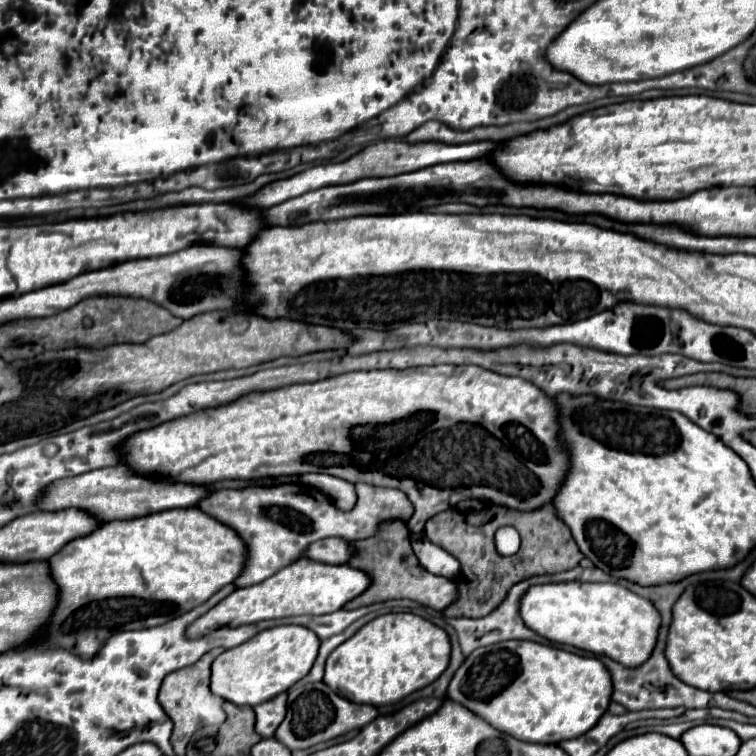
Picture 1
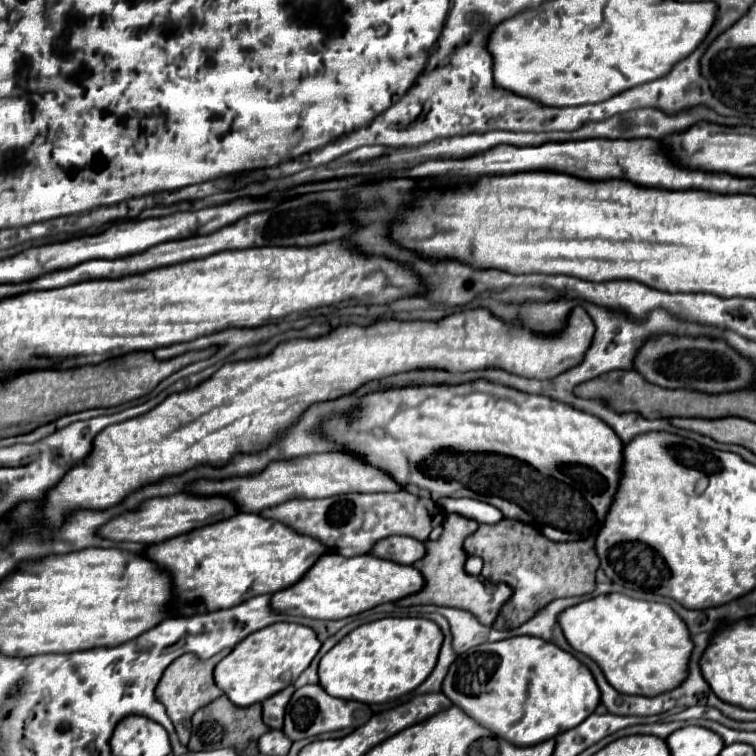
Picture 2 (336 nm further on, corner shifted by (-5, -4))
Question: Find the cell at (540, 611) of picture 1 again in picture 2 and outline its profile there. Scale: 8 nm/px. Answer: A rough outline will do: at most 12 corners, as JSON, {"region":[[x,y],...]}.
{"region":[[601,594],[561,612],[567,642],[621,694],[657,696],[693,642],[663,602]]}

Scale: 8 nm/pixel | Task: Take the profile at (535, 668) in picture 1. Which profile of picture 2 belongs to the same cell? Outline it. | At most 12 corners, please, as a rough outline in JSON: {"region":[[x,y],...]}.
{"region":[[513,636],[461,654],[443,692],[515,746],[599,706],[589,668]]}

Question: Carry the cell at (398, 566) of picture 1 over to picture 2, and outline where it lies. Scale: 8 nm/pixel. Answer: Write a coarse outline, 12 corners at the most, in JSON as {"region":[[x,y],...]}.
{"region":[[449,514],[413,564],[425,586],[401,606],[469,610],[491,626],[511,596],[465,572],[463,540],[479,522]]}

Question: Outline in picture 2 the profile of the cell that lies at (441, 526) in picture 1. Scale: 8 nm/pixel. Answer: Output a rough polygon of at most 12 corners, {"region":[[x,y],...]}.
{"region":[[481,524],[463,550],[513,590],[495,630],[595,590],[595,538]]}

